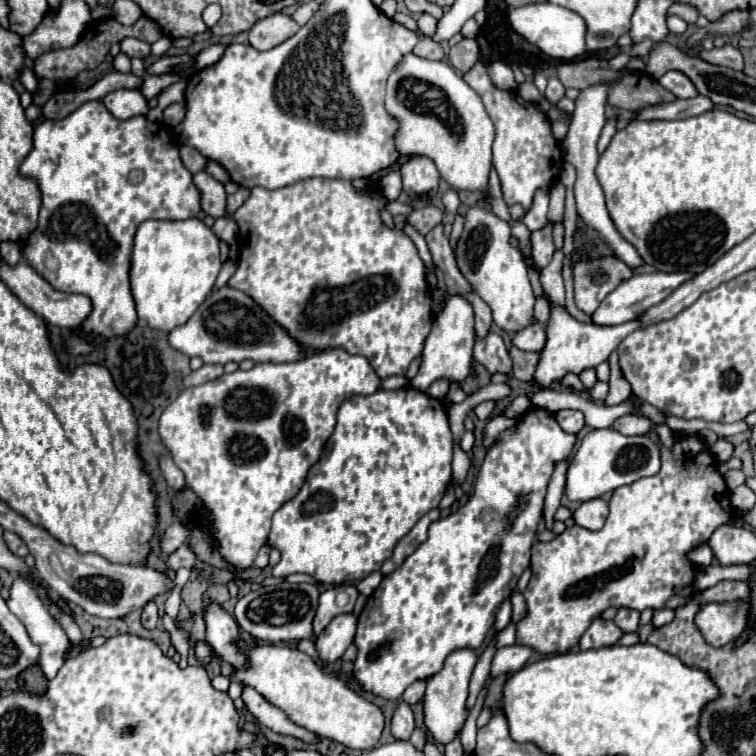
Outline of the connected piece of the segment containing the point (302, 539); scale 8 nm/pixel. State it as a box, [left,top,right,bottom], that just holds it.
[268,387,452,585]

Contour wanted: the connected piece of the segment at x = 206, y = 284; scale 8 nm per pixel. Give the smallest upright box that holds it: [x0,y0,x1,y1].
[130,219,222,331]

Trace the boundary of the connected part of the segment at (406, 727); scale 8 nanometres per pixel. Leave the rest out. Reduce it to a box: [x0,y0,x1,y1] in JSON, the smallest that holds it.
[390,701,416,739]

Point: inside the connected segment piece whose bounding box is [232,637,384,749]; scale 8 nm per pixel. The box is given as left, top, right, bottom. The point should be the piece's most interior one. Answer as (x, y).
(288, 678)

